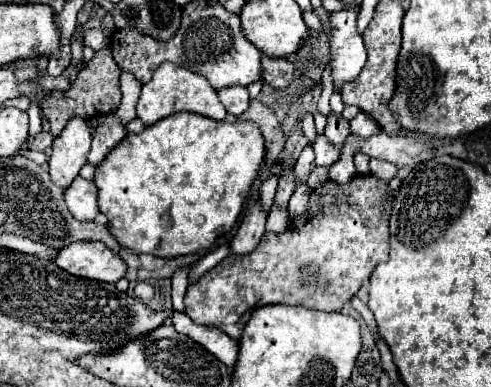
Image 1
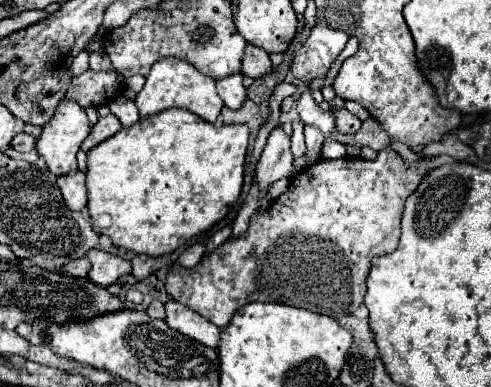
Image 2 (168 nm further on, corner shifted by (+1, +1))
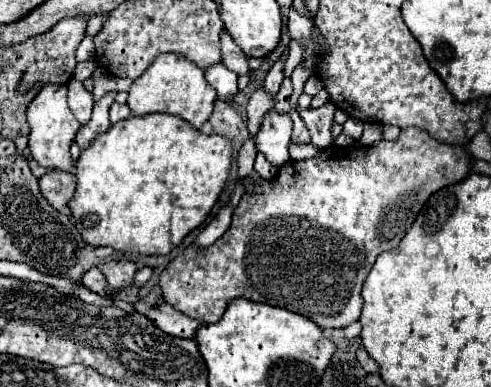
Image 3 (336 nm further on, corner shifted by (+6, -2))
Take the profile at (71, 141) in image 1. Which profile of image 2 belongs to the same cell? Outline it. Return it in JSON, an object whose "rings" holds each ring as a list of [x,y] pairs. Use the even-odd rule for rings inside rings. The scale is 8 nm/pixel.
{"rings":[[[62,100],[60,106],[56,108],[54,116],[44,124],[42,134],[36,140],[36,150],[38,154],[46,160],[46,166],[52,174],[62,176],[62,174],[70,174],[76,172],[76,152],[80,150],[80,144],[84,142],[84,138],[90,134],[90,124],[88,124],[88,116],[82,108],[78,108],[78,104],[74,104],[74,100]]]}

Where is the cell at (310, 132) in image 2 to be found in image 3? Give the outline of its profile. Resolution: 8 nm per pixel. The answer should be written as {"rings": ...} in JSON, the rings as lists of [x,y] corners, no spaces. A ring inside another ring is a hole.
{"rings":[[[327,103],[319,109],[301,109],[299,107],[299,115],[305,121],[309,135],[311,135],[311,145],[315,147],[329,147],[331,143],[331,121],[333,121],[333,111],[335,105]]]}

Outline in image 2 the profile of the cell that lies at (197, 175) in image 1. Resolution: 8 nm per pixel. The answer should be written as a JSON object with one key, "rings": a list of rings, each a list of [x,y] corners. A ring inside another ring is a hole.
{"rings":[[[170,108],[120,128],[118,134],[88,152],[86,188],[92,228],[98,234],[110,236],[114,246],[122,246],[136,254],[164,256],[174,252],[190,238],[210,230],[236,204],[242,190],[246,148],[246,124],[224,124],[216,128],[182,108]]]}

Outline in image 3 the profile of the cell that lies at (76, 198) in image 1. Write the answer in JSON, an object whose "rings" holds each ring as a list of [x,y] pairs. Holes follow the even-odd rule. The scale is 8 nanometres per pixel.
{"rings":[[[49,171],[39,179],[41,191],[47,197],[47,201],[57,207],[63,209],[69,205],[73,193],[75,193],[75,175],[73,173],[65,173],[65,171]]]}

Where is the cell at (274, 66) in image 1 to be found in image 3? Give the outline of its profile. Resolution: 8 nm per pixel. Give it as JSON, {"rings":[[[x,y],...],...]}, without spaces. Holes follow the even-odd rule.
{"rings":[[[227,31],[221,33],[221,53],[223,53],[223,65],[237,75],[249,75],[249,57],[233,43],[231,35]]]}

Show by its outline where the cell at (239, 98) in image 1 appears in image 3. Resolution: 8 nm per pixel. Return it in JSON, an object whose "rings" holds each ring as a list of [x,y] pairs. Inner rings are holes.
{"rings":[[[219,63],[219,67],[209,67],[209,71],[205,71],[205,79],[217,91],[219,99],[233,97],[239,91],[237,75],[233,71],[229,71],[223,63]]]}

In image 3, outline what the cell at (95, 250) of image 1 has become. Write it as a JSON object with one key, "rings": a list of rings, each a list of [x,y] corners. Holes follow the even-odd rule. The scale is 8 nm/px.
{"rings":[[[107,261],[101,263],[99,269],[105,275],[109,287],[127,287],[137,271],[137,265],[131,261]]]}

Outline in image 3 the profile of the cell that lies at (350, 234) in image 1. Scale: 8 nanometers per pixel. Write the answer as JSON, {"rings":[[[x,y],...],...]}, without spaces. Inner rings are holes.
{"rings":[[[407,127],[407,129],[403,129],[397,141],[381,141],[381,143],[377,143],[373,147],[337,147],[337,145],[333,145],[333,147],[325,149],[315,159],[289,161],[289,163],[285,163],[285,167],[281,167],[281,171],[277,173],[277,177],[273,181],[263,181],[263,185],[259,187],[263,191],[257,191],[253,195],[243,195],[239,207],[233,213],[233,223],[225,231],[225,235],[221,239],[217,239],[207,249],[197,249],[195,245],[189,245],[183,253],[179,253],[161,271],[159,285],[161,285],[163,297],[165,297],[165,301],[169,305],[177,307],[181,313],[185,313],[185,315],[189,315],[193,319],[199,319],[201,323],[217,323],[223,317],[227,305],[233,299],[245,297],[245,299],[255,301],[255,303],[267,303],[267,305],[275,305],[275,307],[285,307],[287,311],[299,313],[299,315],[315,321],[321,329],[341,329],[341,327],[347,327],[349,323],[353,323],[353,321],[359,319],[361,305],[363,305],[361,287],[363,287],[363,283],[365,283],[365,279],[369,275],[369,269],[375,263],[377,255],[399,245],[399,241],[403,239],[403,235],[413,225],[419,209],[429,199],[429,195],[435,193],[435,191],[439,191],[441,187],[447,187],[451,183],[461,181],[469,173],[469,161],[471,161],[471,155],[463,147],[451,147],[451,145],[445,145],[445,143],[437,143],[437,141],[433,141],[433,137],[427,135],[427,131],[423,131],[419,127]]]}

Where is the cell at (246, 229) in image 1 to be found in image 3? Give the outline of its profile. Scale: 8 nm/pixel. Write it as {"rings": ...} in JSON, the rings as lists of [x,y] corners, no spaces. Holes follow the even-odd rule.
{"rings":[[[275,109],[265,113],[261,129],[255,137],[257,151],[267,157],[267,161],[281,169],[289,161],[289,139],[291,139],[291,119],[289,115],[279,115]]]}

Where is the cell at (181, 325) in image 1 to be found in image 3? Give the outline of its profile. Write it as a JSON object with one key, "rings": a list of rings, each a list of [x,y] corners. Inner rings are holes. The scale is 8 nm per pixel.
{"rings":[[[135,303],[135,309],[143,315],[147,315],[161,331],[173,335],[173,337],[181,337],[181,339],[193,339],[201,321],[193,319],[189,315],[183,315],[181,311],[177,311],[175,307],[171,307],[169,303],[161,303],[155,307],[147,307],[145,303]]]}

